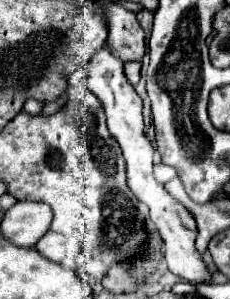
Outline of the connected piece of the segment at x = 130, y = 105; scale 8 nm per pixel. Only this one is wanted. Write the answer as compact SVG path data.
M102 47L86 65L88 69L88 91L94 93L102 107L104 113L108 117L108 129L112 133L112 137L120 143L122 155L126 159L126 169L128 169L128 187L132 189L132 193L136 195L136 199L140 203L144 203L148 207L148 217L152 221L152 225L158 229L160 237L164 239L164 257L166 257L166 265L168 269L182 277L188 283L210 283L212 275L208 271L208 267L204 265L202 255L198 253L198 249L194 247L196 241L196 221L192 217L192 213L178 203L160 183L156 183L156 179L152 177L152 155L154 155L154 147L148 141L148 137L144 135L144 123L142 123L142 99L138 97L138 93L134 91L134 87L126 81L126 75L122 71L122 61L118 57L114 57L110 53L110 49Z

